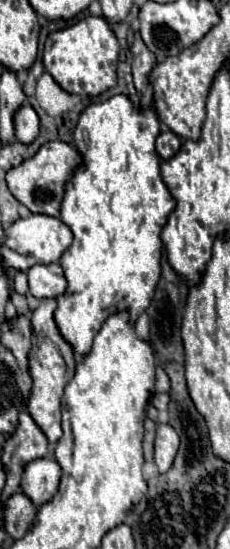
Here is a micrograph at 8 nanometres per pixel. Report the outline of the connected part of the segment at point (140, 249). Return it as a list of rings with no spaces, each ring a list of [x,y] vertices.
[[[112,96],[106,102],[90,104],[76,124],[74,144],[84,158],[84,166],[80,166],[66,184],[60,210],[60,218],[70,226],[74,240],[60,258],[68,288],[62,296],[56,298],[58,306],[54,310],[54,320],[62,338],[78,356],[86,356],[90,352],[92,340],[108,316],[126,310],[130,314],[130,322],[134,324],[152,302],[156,282],[160,278],[160,232],[176,206],[160,176],[160,156],[154,148],[158,134],[160,120],[154,108],[136,110],[136,106],[126,96]]]

